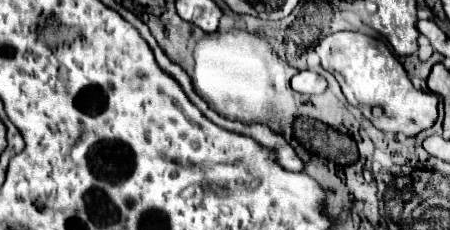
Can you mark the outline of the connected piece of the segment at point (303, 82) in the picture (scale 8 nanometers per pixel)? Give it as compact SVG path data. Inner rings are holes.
M298 72L292 78L292 90L300 94L322 94L326 90L326 80L316 72Z

